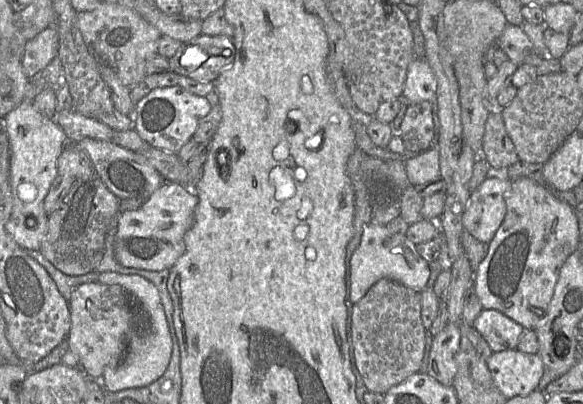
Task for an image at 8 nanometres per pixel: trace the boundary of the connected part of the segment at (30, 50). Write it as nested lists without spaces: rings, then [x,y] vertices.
[[[50,26],[26,42],[22,56],[24,74],[30,79],[41,73],[58,52],[59,32],[56,26]]]

